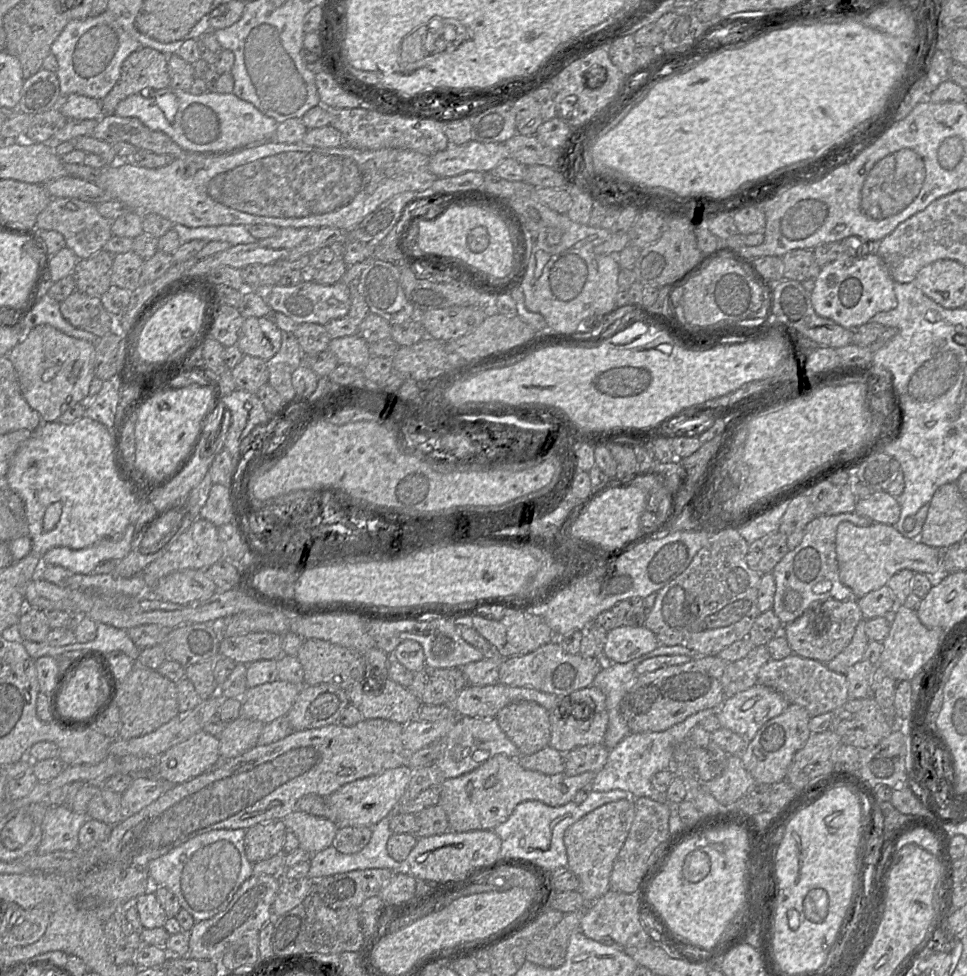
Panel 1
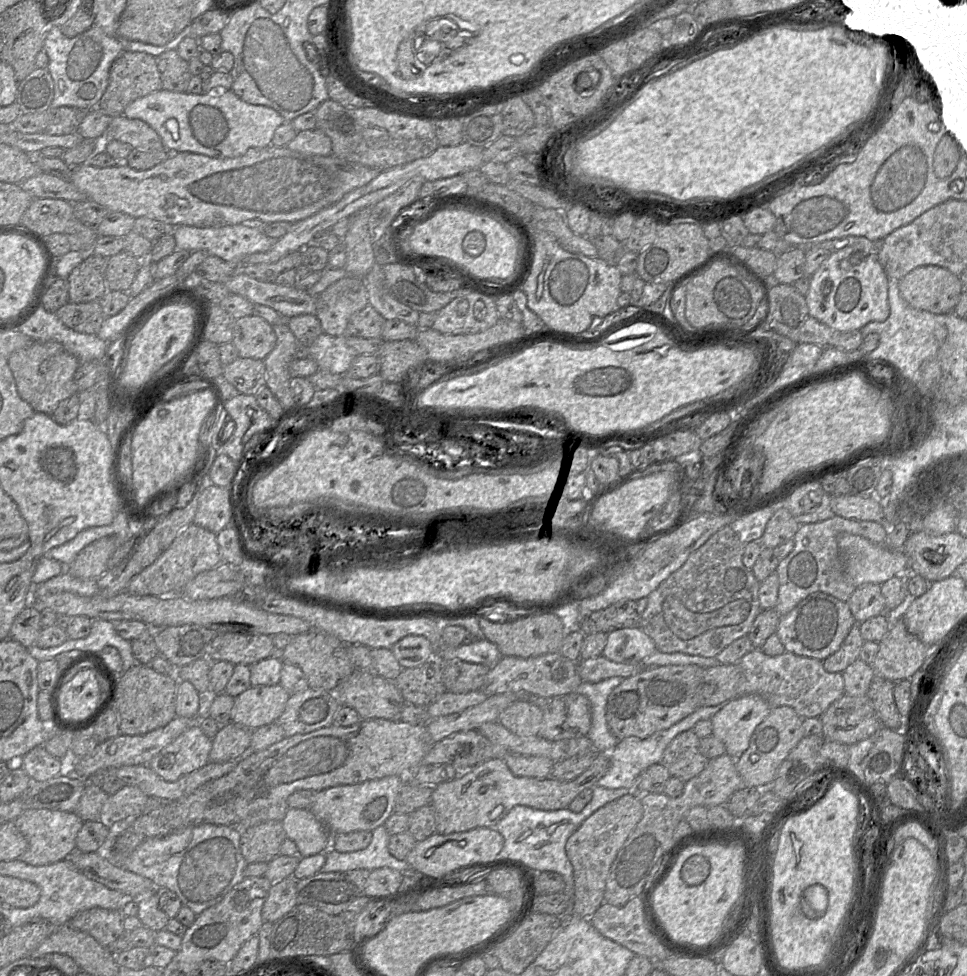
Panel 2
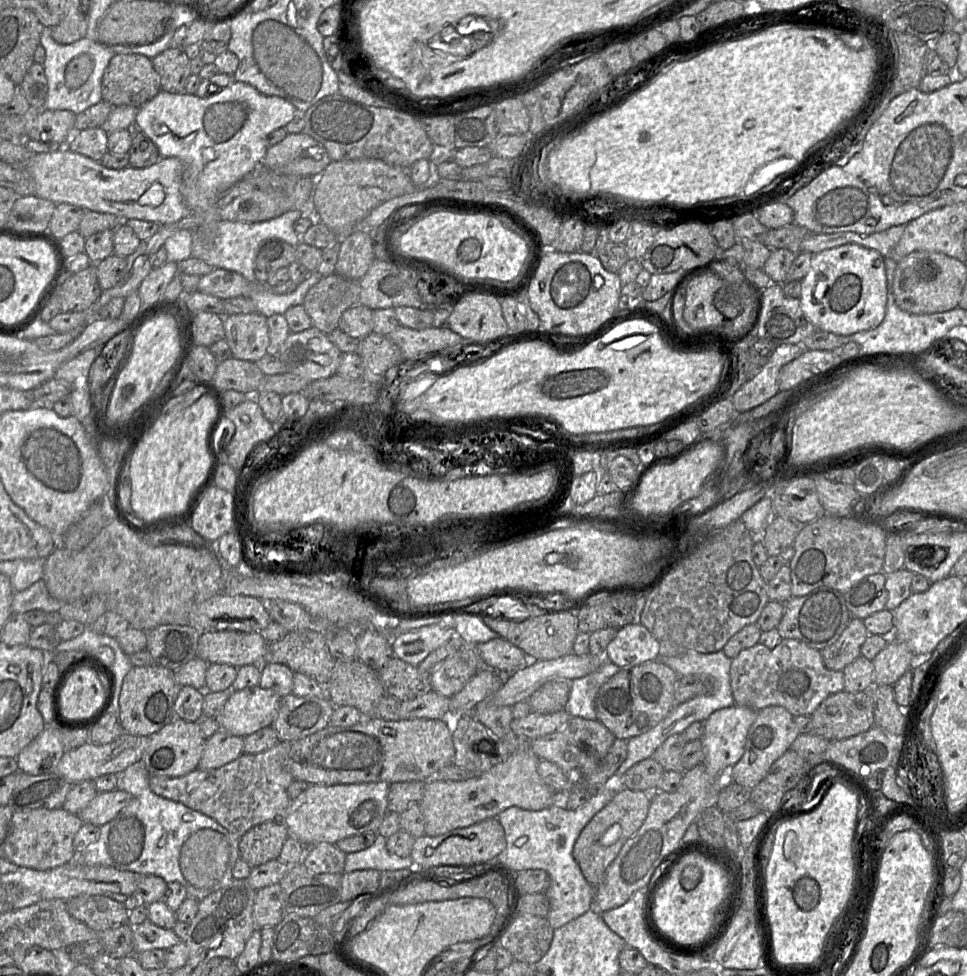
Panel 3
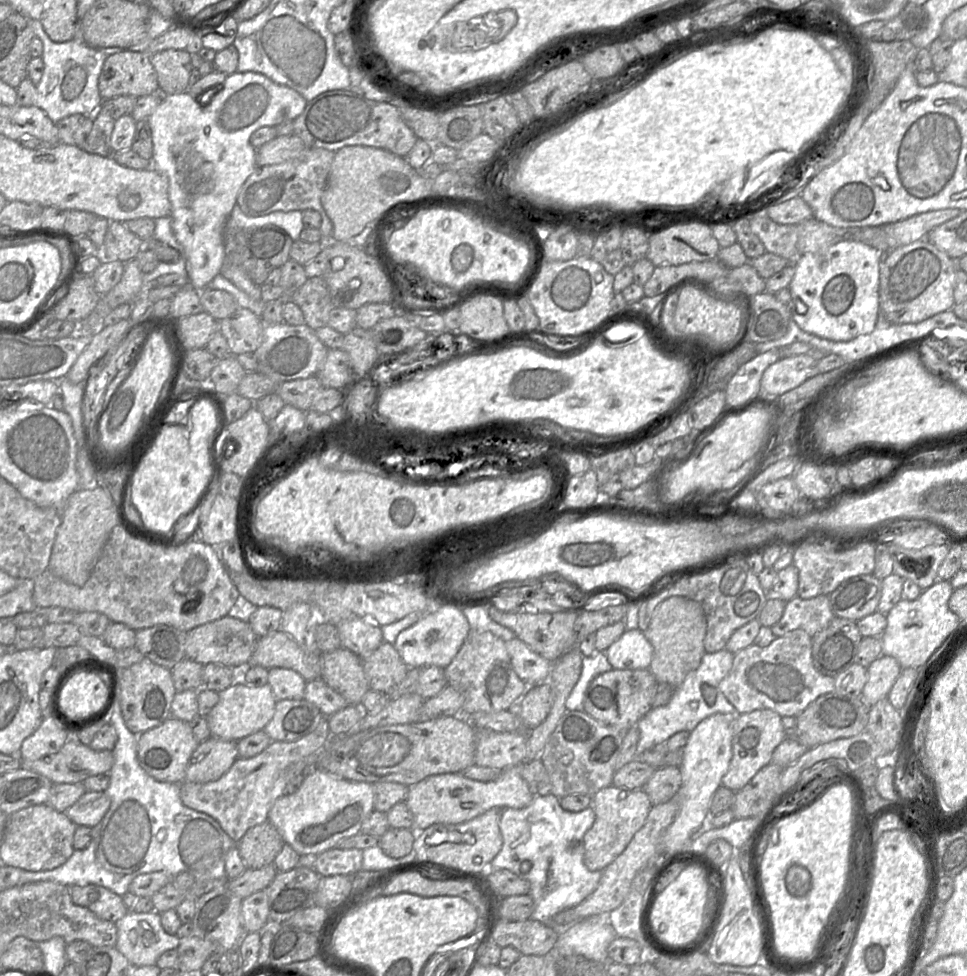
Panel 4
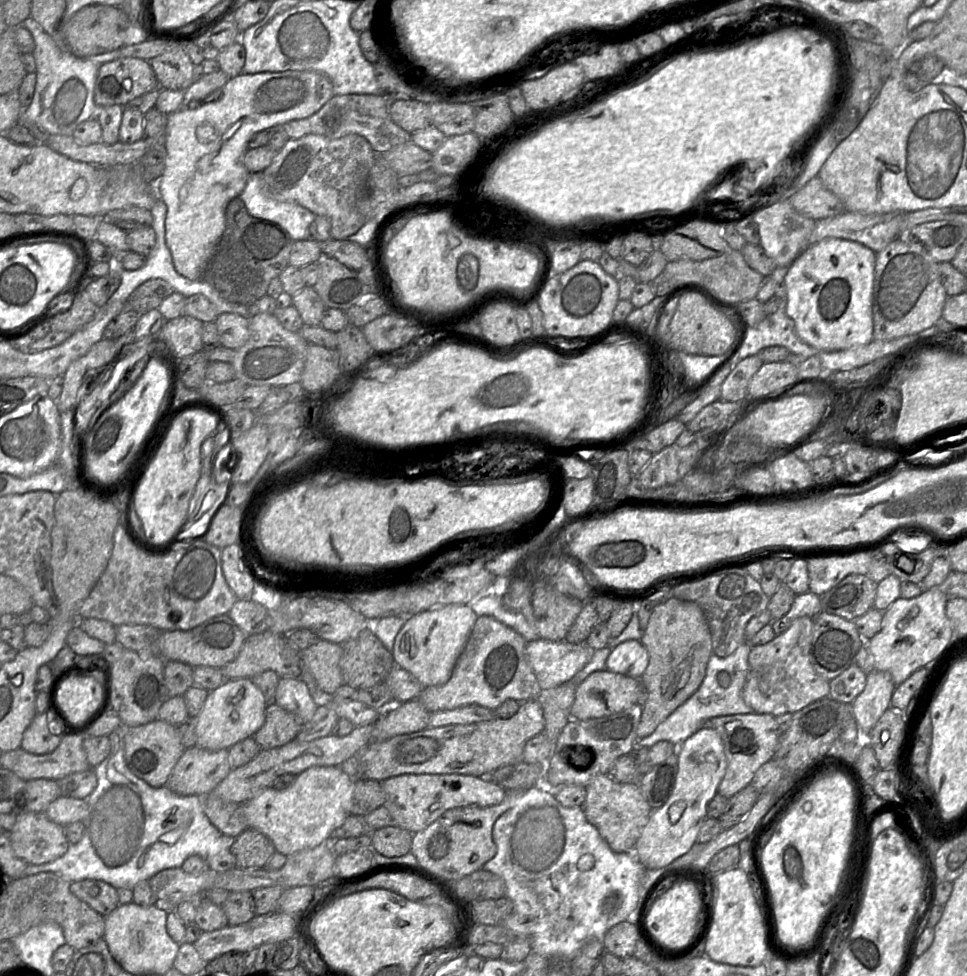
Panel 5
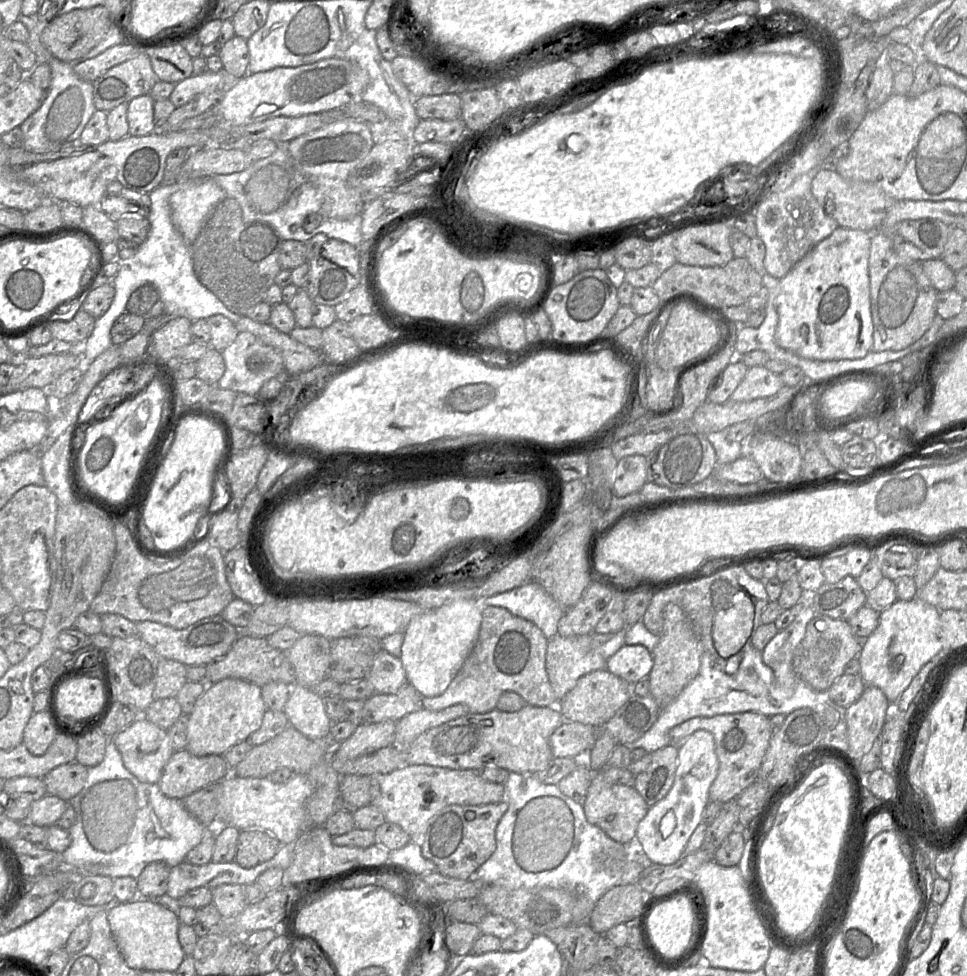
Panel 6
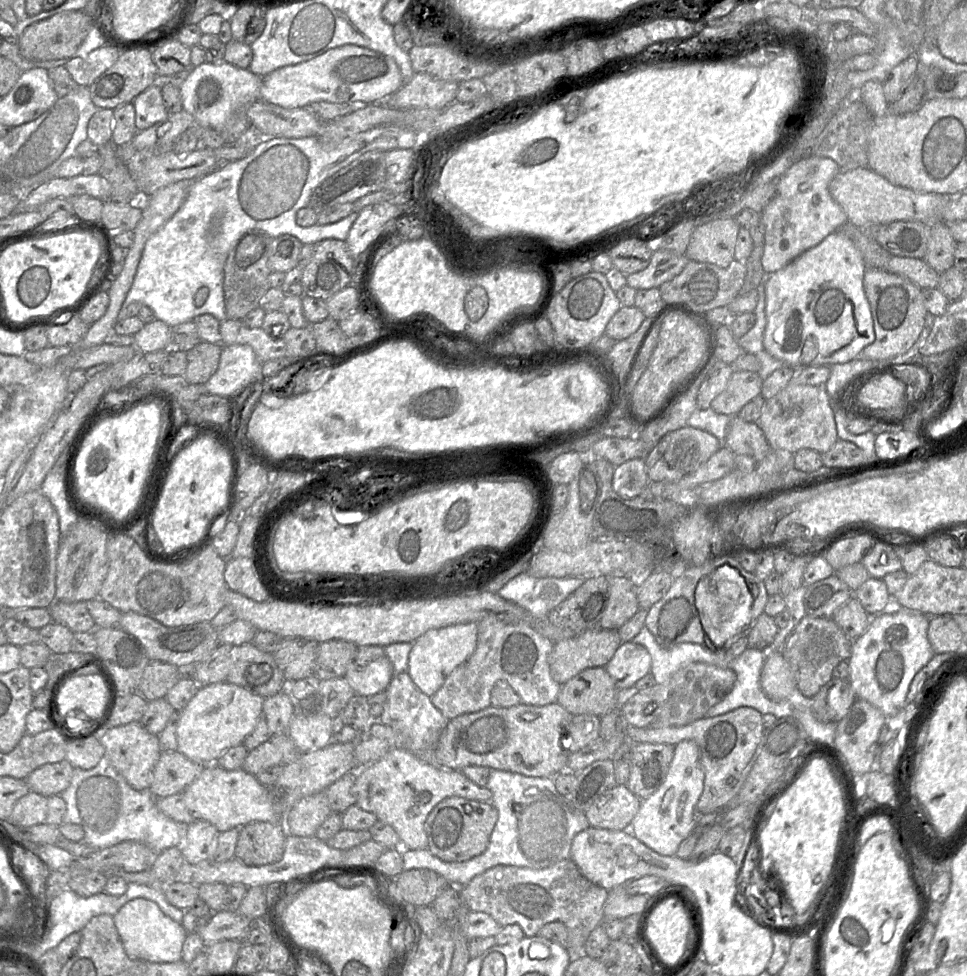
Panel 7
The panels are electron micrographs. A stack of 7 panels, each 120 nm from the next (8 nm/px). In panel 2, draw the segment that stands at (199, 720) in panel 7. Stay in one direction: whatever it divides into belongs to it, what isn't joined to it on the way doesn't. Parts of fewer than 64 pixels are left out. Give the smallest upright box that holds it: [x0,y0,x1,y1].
[232,684,290,729]

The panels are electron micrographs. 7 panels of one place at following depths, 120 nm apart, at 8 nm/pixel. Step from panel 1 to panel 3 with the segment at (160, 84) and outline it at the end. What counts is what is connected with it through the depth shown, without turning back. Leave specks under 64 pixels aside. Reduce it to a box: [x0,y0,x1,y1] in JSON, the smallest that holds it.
[102,54,160,107]

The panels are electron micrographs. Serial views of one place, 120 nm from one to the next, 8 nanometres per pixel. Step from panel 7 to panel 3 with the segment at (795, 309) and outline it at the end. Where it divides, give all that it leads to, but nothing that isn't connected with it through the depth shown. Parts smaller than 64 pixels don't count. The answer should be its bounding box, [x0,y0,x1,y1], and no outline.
[800,243,887,336]

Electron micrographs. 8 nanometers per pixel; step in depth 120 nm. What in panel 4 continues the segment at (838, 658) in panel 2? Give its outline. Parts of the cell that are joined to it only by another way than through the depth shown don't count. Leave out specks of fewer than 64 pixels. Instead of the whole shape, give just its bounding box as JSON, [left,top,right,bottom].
[812,617,863,676]

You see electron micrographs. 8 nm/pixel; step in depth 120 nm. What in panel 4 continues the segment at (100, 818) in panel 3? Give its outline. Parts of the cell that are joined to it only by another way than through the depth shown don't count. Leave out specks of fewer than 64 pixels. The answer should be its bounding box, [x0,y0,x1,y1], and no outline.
[64,792,111,828]

